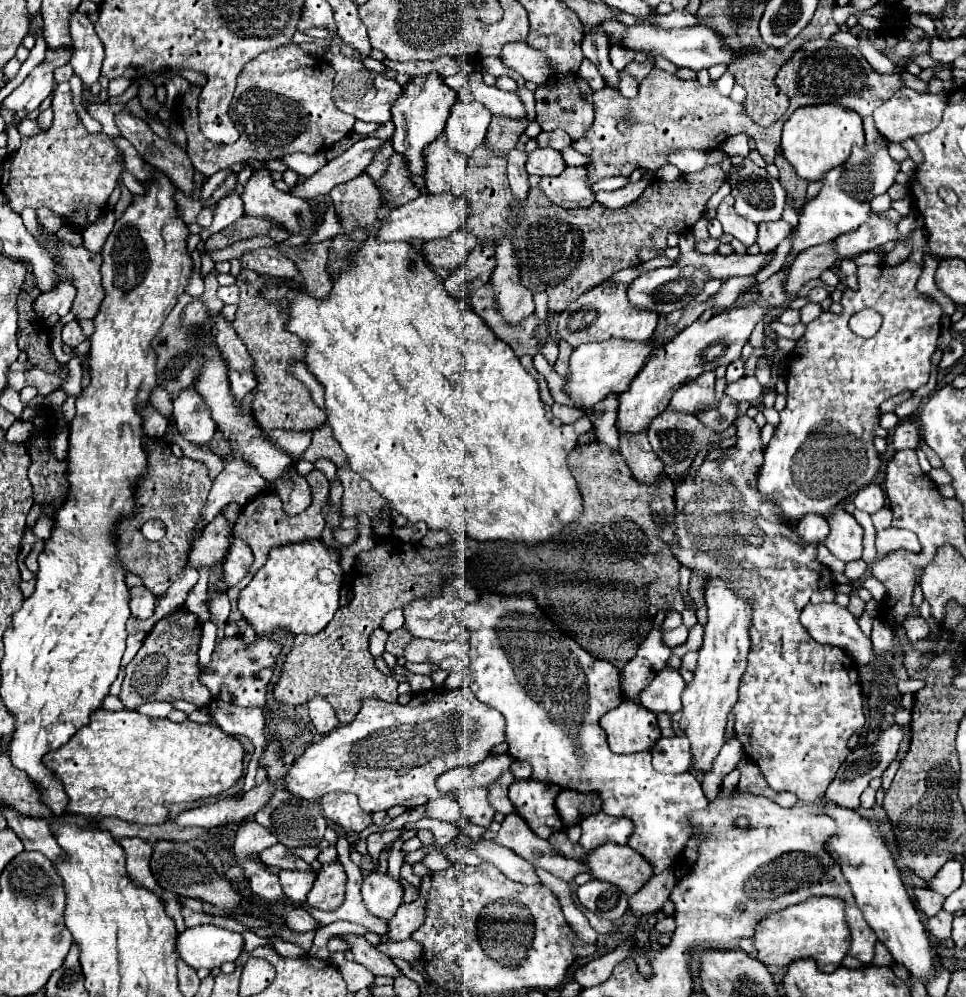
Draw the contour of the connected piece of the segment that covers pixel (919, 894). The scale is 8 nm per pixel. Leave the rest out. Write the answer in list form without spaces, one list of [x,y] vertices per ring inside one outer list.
[[[916,888],[914,890],[914,900],[916,900],[918,910],[924,912],[928,918],[932,918],[934,914],[940,912],[944,896],[940,896],[940,894],[932,892],[932,890],[926,890],[926,888]]]

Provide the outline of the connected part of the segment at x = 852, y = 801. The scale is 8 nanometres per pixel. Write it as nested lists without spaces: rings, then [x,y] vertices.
[[[887,729],[880,734],[880,738],[870,744],[870,746],[858,746],[854,748],[854,752],[850,752],[844,760],[844,764],[840,766],[836,778],[832,780],[832,784],[828,786],[826,798],[838,806],[846,806],[846,808],[858,808],[860,804],[860,794],[866,790],[866,786],[870,784],[872,778],[880,778],[884,774],[884,770],[894,762],[896,754],[898,754],[898,744],[903,739],[902,729]]]

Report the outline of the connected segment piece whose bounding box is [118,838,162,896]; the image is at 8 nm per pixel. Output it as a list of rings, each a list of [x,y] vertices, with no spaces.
[[[120,838],[118,842],[126,852],[126,870],[128,870],[130,878],[136,884],[140,884],[140,886],[144,886],[144,888],[148,888],[160,896],[162,890],[158,888],[158,884],[150,872],[152,846],[142,838]]]

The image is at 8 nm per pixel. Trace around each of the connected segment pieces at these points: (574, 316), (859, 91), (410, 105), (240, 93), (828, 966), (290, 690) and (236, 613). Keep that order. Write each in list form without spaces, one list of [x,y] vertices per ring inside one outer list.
[[[606,280],[590,288],[558,316],[558,336],[566,340],[572,348],[578,348],[580,344],[586,342],[602,342],[610,338],[626,338],[642,342],[648,340],[654,334],[658,312],[632,306],[626,296],[626,288],[628,288],[626,284],[616,284],[612,280]]]
[[[924,34],[922,42],[914,44],[914,54],[904,56],[904,62],[898,64],[896,72],[880,74],[866,62],[866,58],[858,50],[848,50],[832,40],[816,38],[816,40],[810,40],[798,52],[794,52],[794,56],[780,68],[774,82],[788,96],[790,108],[836,102],[836,104],[852,108],[864,118],[864,116],[870,116],[886,100],[890,100],[900,88],[904,88],[902,72],[906,72],[906,66],[914,62],[916,56],[928,54],[928,52],[930,52],[930,36]]]
[[[436,72],[412,78],[406,86],[402,86],[402,94],[392,102],[390,112],[392,112],[392,122],[396,126],[394,136],[392,136],[392,146],[396,152],[402,152],[406,156],[410,174],[412,174],[414,182],[418,184],[418,188],[422,188],[422,192],[428,192],[424,186],[422,152],[438,134],[444,132],[446,118],[448,118],[454,102],[456,102],[456,92],[452,88],[448,88]]]
[[[294,44],[262,52],[250,60],[238,74],[238,88],[230,106],[232,122],[240,132],[240,138],[234,142],[234,146],[214,146],[200,134],[196,114],[200,86],[192,84],[178,102],[178,116],[182,120],[182,128],[186,128],[186,152],[194,168],[206,176],[212,176],[214,172],[226,170],[232,164],[248,158],[276,160],[294,152],[326,152],[332,144],[348,136],[354,126],[354,116],[338,110],[330,98],[332,78],[334,70],[330,70],[330,64],[324,58],[312,58]]]
[[[814,896],[802,904],[770,914],[760,914],[752,940],[758,950],[758,960],[766,966],[786,968],[794,960],[812,958],[820,972],[834,972],[850,948],[850,930],[844,920],[844,902],[840,898]]]
[[[384,540],[372,552],[362,552],[360,556],[356,556],[354,566],[358,568],[358,576],[353,582],[352,602],[348,606],[340,608],[334,614],[334,618],[330,620],[330,626],[326,626],[320,634],[314,634],[314,636],[300,634],[300,636],[296,636],[294,648],[286,656],[282,676],[280,676],[278,684],[274,686],[276,700],[286,702],[286,704],[306,704],[314,694],[326,696],[328,702],[334,706],[334,710],[338,714],[338,720],[342,724],[350,724],[356,718],[362,698],[380,698],[384,702],[396,702],[398,682],[392,676],[386,676],[380,670],[376,670],[374,658],[368,650],[368,636],[376,628],[380,628],[382,618],[390,610],[402,608],[404,604],[412,602],[414,598],[438,594],[438,590],[442,588],[442,582],[450,580],[452,574],[456,574],[456,540],[448,546],[432,548],[432,550],[424,548],[424,546],[410,546],[410,544],[404,544],[404,542],[398,542],[398,540]]]
[[[310,472],[306,476],[306,480],[310,482],[310,490],[312,490],[312,506],[298,514],[298,516],[286,516],[286,512],[282,510],[282,502],[276,494],[260,494],[258,498],[254,498],[250,504],[244,506],[244,510],[240,512],[236,524],[234,524],[234,538],[246,538],[250,542],[250,548],[254,550],[254,564],[250,566],[250,572],[248,576],[244,576],[238,586],[232,586],[230,592],[228,592],[228,598],[230,598],[230,604],[232,604],[232,612],[230,612],[230,622],[236,622],[236,620],[242,620],[242,612],[236,608],[236,600],[238,600],[238,592],[254,578],[254,574],[266,564],[266,558],[268,558],[268,552],[276,546],[282,546],[282,544],[290,544],[290,542],[302,542],[302,540],[312,540],[312,538],[318,538],[324,530],[322,526],[322,514],[320,514],[320,508],[322,508],[322,502],[328,498],[328,478],[322,474],[322,472]]]

